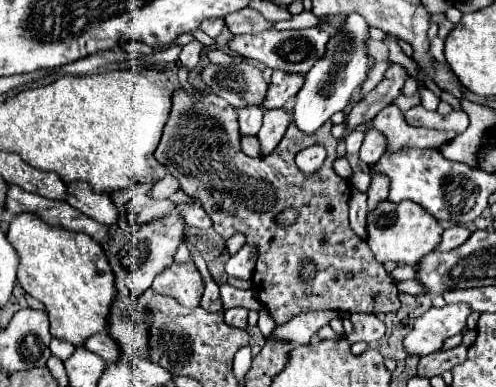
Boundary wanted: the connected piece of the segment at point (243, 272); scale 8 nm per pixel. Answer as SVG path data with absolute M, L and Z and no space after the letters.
M244 245L234 257L228 259L226 263L226 273L236 279L250 281L254 273L254 261L256 261L256 251L250 245Z

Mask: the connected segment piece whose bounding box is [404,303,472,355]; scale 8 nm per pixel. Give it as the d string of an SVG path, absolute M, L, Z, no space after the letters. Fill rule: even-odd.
M464 303L444 305L440 309L432 307L422 317L416 319L414 329L404 339L404 347L410 355L428 355L442 347L446 337L458 335L466 327L466 319L472 309Z

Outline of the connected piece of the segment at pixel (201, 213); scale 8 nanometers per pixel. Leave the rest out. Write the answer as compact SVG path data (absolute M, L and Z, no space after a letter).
M180 203L180 213L184 213L186 217L186 223L192 225L192 227L198 227L198 229L210 229L212 227L212 219L208 217L208 213L200 207L200 205L190 205L190 203Z

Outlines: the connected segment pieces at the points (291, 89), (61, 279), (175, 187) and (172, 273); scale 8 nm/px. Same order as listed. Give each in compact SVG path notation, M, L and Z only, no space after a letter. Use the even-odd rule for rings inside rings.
M274 71L270 85L268 85L268 93L264 99L264 107L266 109L280 109L288 103L290 97L294 97L300 87L304 85L304 77L296 75L296 73L284 73L284 71Z
M20 213L10 221L8 239L14 245L14 249L20 253L18 283L28 295L44 303L46 313L50 317L50 333L54 337L72 341L78 347L84 343L86 337L106 329L106 317L116 295L114 273L110 269L104 249L96 241L92 241L90 235L82 231L60 229L58 225L48 225L42 217L36 217L36 213Z
M166 175L164 179L160 179L158 183L154 183L154 187L150 189L150 197L152 199L168 199L170 195L174 195L176 191L180 191L180 183L178 183L178 179L176 177L172 177L172 175Z
M192 261L174 263L168 269L164 269L160 275L156 275L150 289L158 295L176 299L180 305L188 309L194 309L200 305L204 293L204 281Z

